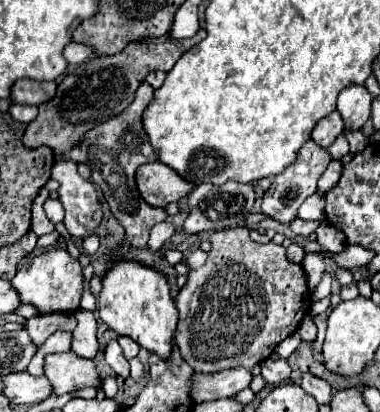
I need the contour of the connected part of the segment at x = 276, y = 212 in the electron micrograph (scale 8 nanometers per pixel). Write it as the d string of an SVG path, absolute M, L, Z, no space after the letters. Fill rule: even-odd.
M309 139L309 141L299 149L297 159L295 159L291 165L287 165L287 169L285 169L283 173L279 173L279 175L273 179L271 187L265 191L265 197L263 197L263 203L261 203L263 213L269 215L269 217L273 217L273 219L277 219L277 221L293 221L293 219L297 217L299 205L301 205L309 195L313 195L313 193L317 191L317 181L319 181L319 177L323 175L323 171L327 169L329 161L331 161L329 153L327 153L325 149L321 149L313 139Z

